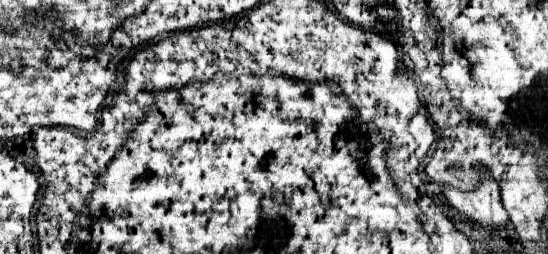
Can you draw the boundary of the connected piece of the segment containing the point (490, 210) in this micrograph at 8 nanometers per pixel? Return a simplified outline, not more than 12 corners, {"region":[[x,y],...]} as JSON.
{"region":[[488,173],[472,193],[450,189],[448,203],[482,227],[506,227],[510,215]]}

